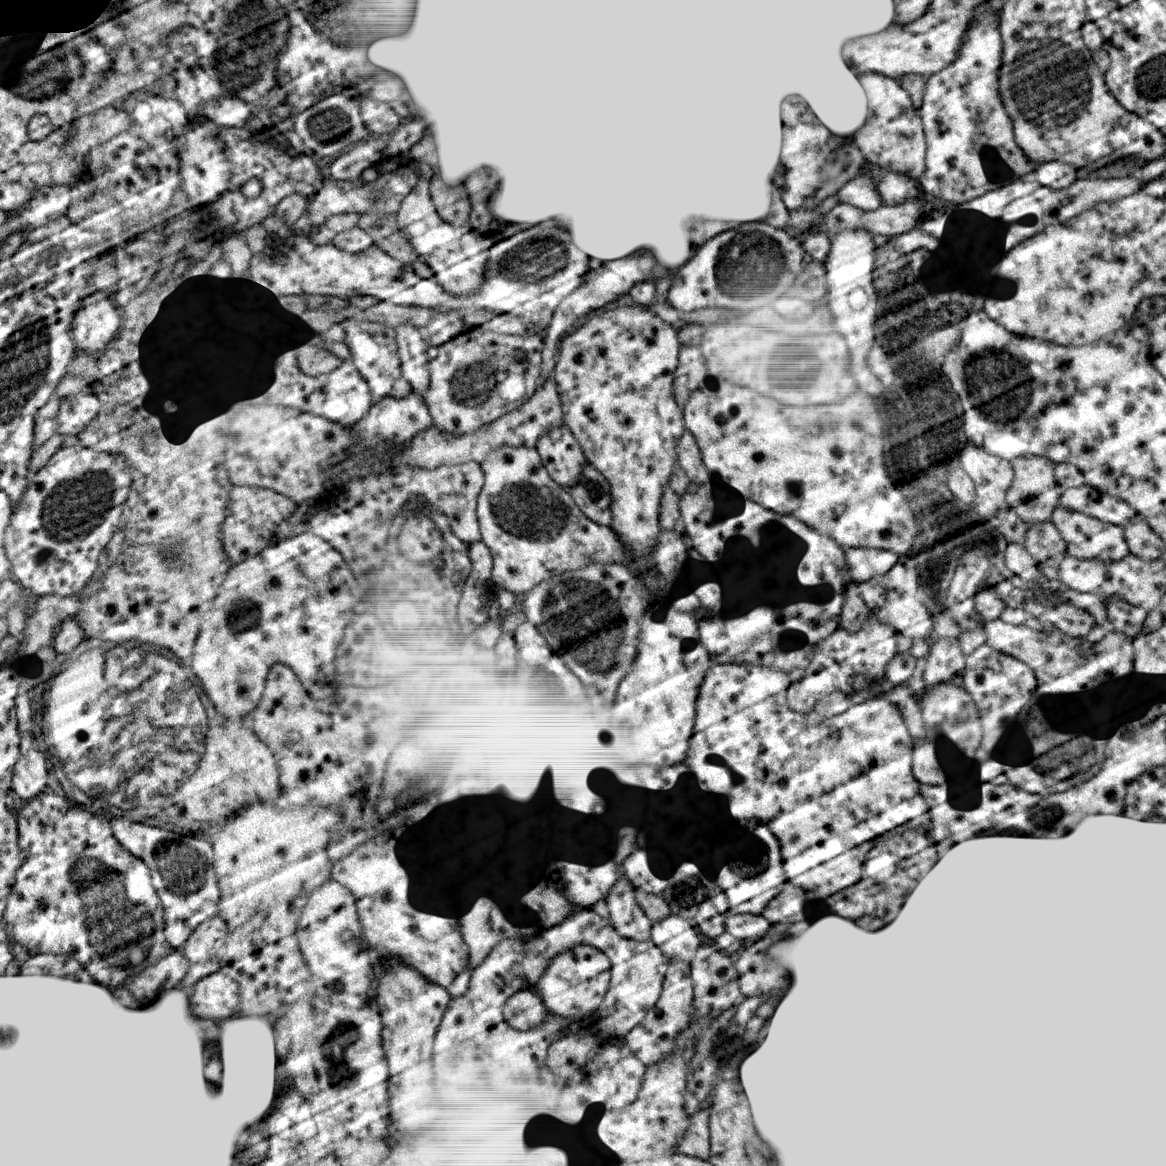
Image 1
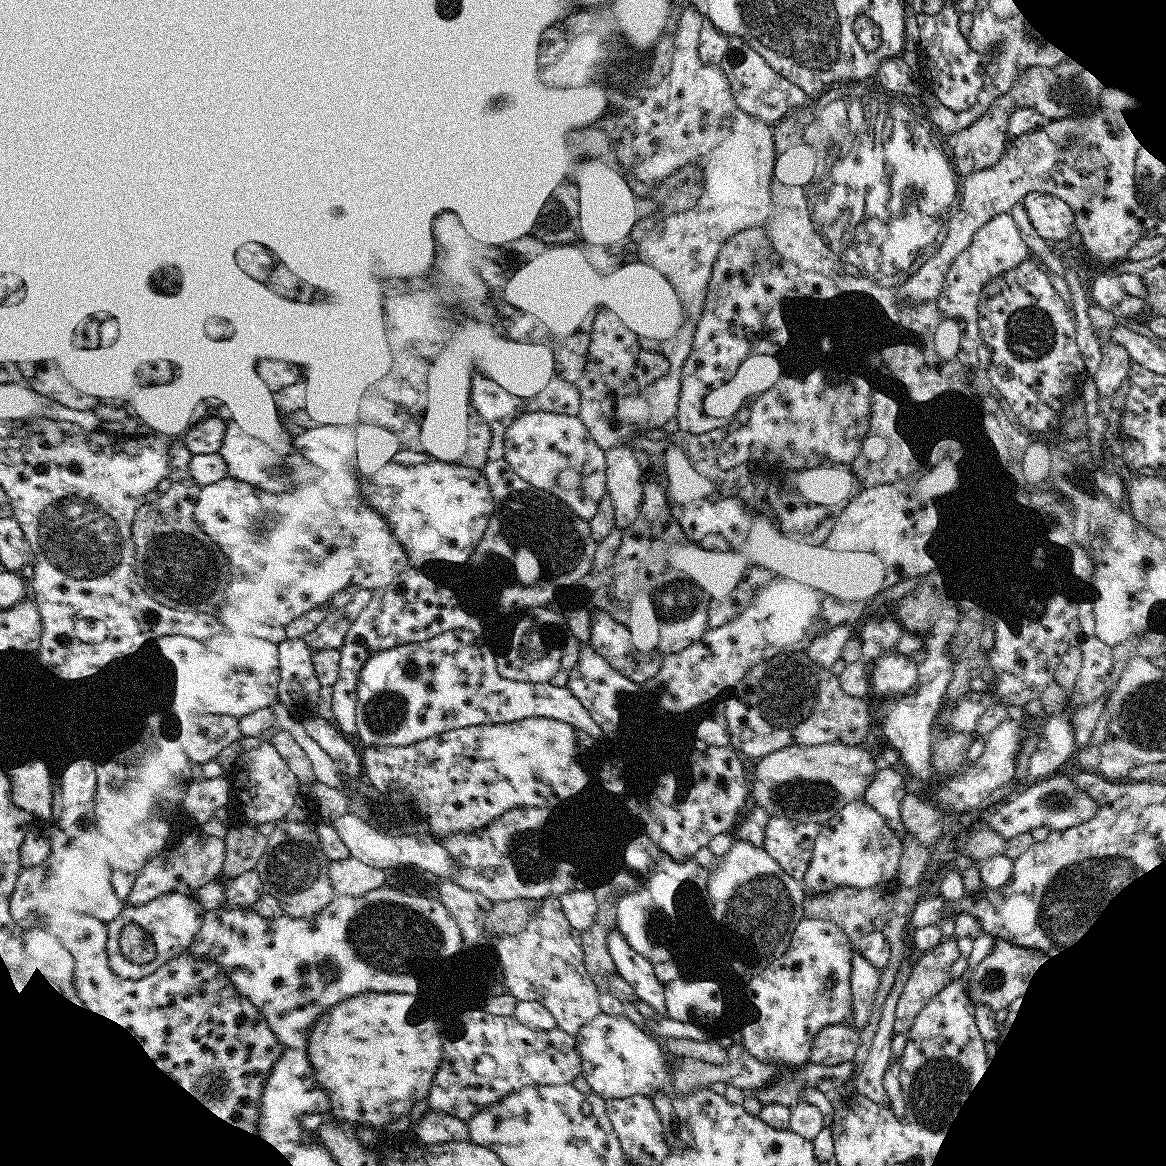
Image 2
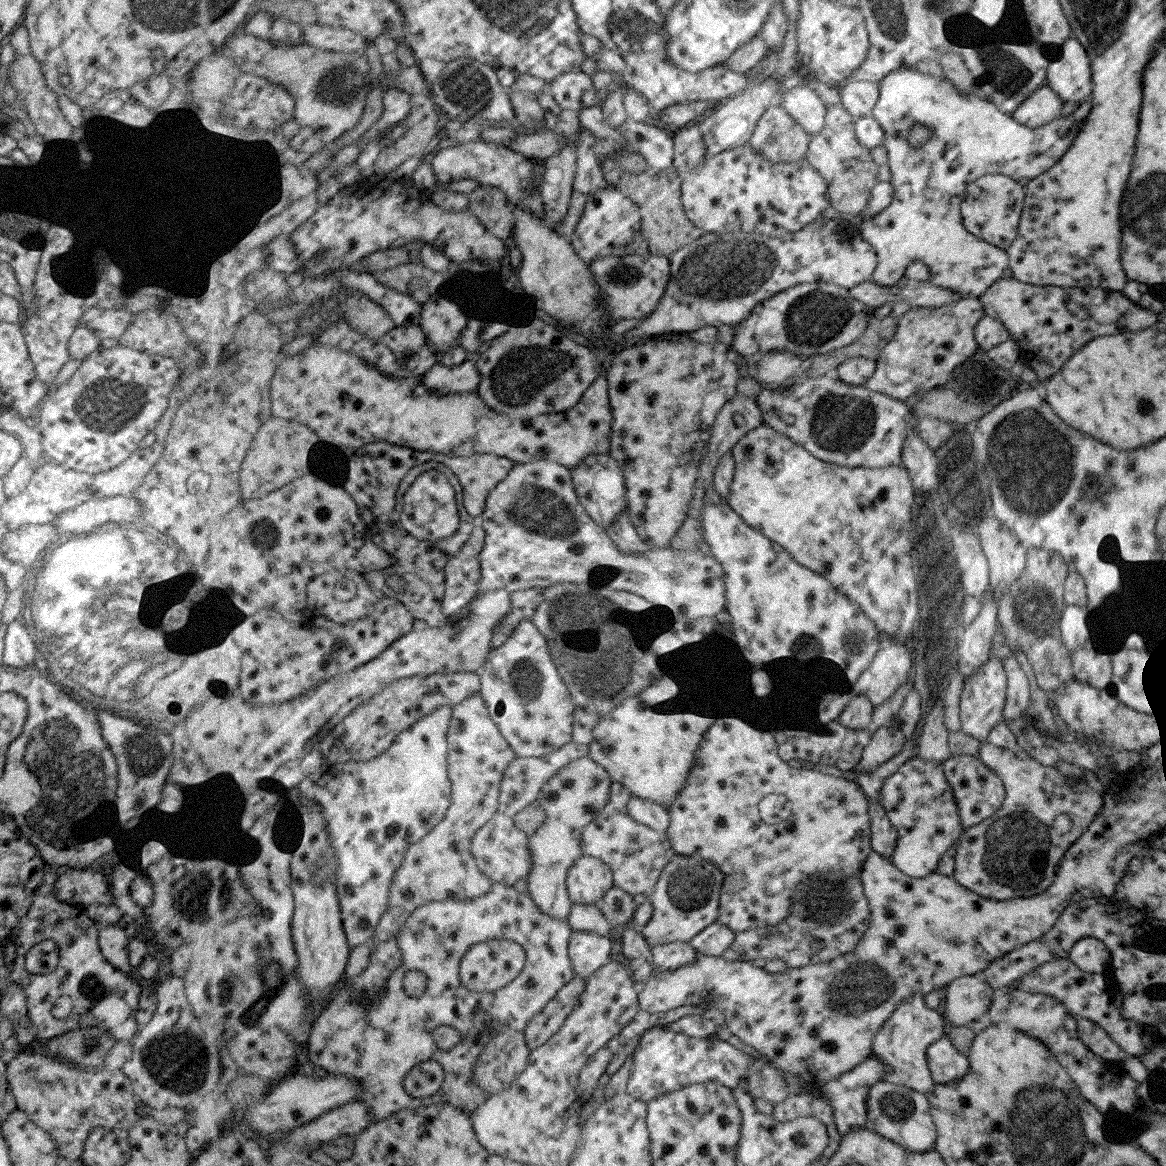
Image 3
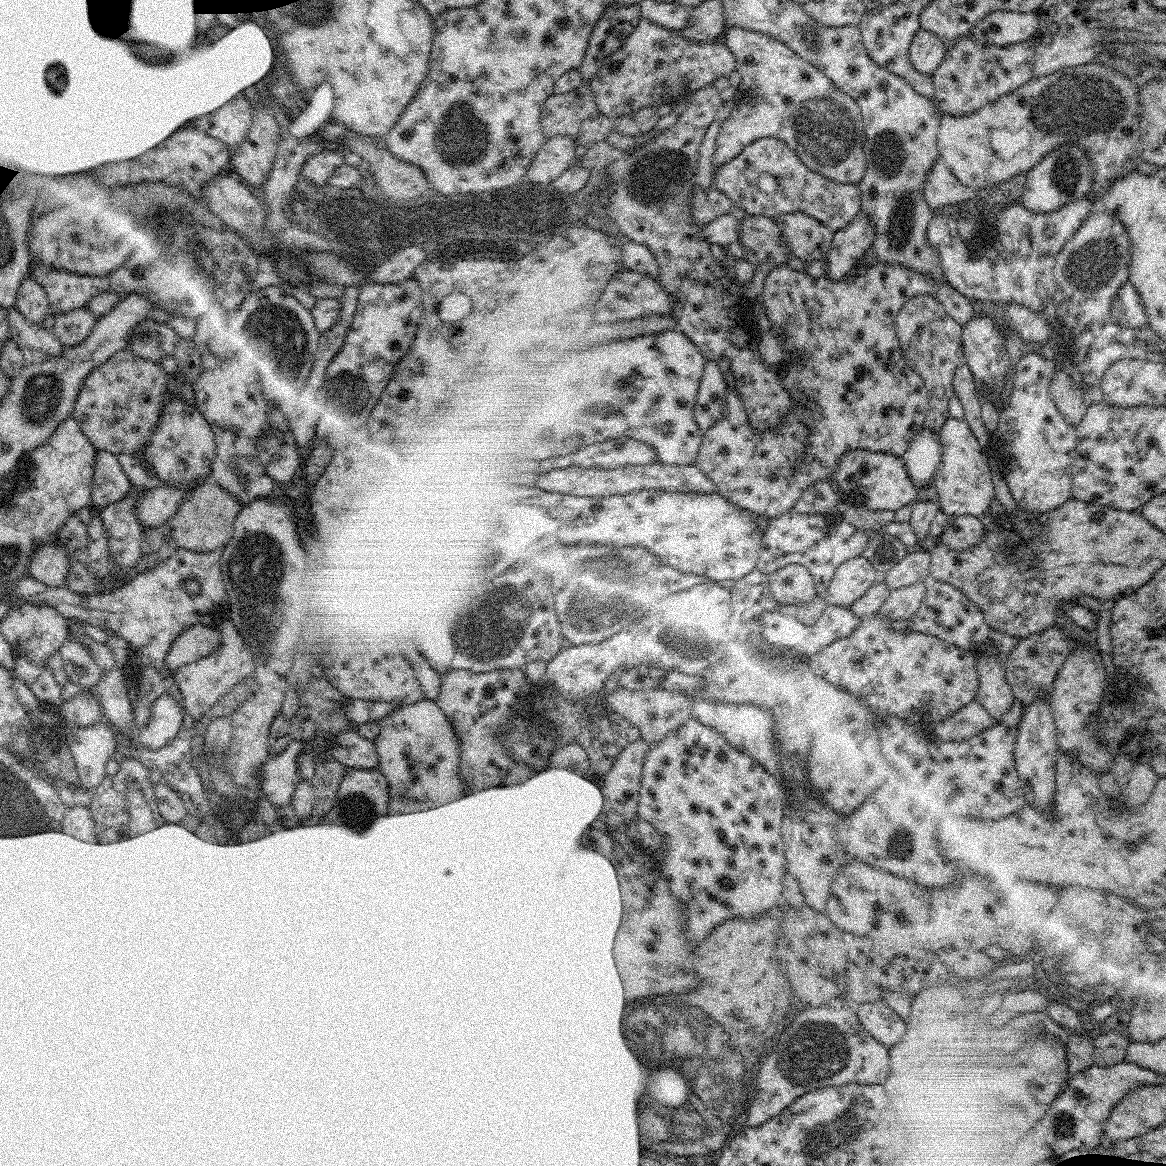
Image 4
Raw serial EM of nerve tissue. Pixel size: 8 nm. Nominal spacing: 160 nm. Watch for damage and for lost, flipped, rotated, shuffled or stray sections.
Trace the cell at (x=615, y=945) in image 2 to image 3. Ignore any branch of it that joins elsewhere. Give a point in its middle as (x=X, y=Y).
(x=919, y=226)

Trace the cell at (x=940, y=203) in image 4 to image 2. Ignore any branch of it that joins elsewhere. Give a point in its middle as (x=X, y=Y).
(x=7, y=587)

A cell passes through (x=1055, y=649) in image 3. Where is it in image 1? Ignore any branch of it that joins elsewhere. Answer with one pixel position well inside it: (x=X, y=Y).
(x=1044, y=542)

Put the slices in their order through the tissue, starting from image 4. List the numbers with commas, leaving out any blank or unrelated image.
4, 1, 3, 2

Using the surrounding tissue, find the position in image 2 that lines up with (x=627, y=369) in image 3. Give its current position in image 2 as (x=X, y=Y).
(x=726, y=768)

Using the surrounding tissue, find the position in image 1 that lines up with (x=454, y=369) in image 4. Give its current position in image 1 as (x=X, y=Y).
(x=766, y=437)

